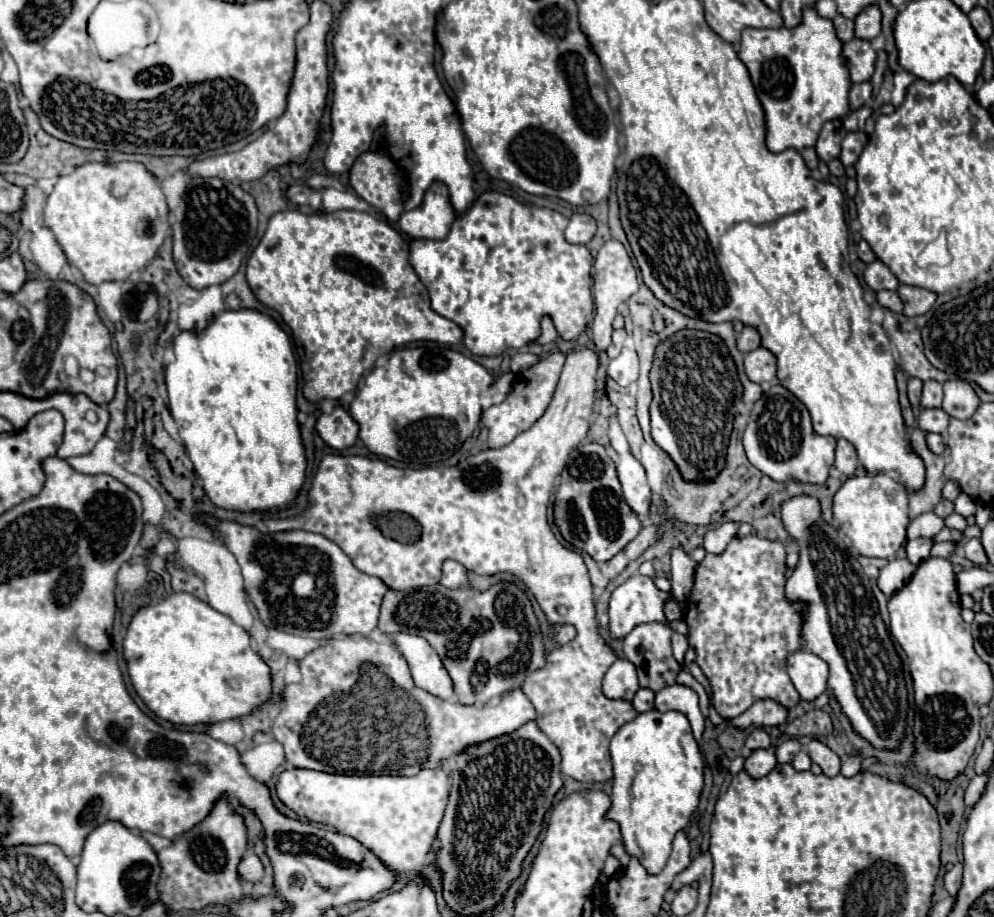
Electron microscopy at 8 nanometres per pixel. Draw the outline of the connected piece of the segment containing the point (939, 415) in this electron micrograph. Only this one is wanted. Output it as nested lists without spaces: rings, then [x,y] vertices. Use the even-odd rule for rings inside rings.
[[[921,409],[917,427],[925,433],[945,433],[949,419],[951,417],[943,409]]]

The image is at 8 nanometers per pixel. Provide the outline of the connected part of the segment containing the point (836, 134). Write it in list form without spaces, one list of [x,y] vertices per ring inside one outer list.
[[[839,119],[825,123],[825,127],[821,129],[821,135],[819,135],[817,143],[815,143],[815,151],[817,151],[819,159],[827,163],[827,161],[839,157],[841,141],[843,141],[845,135],[847,135],[847,131],[843,129]]]

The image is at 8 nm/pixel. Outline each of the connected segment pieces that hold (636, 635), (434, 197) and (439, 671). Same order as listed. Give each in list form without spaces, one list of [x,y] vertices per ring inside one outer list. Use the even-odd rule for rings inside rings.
[[[643,623],[637,625],[625,639],[623,639],[623,651],[625,657],[635,665],[639,675],[639,685],[643,689],[661,691],[665,687],[671,687],[677,679],[677,673],[681,671],[681,665],[675,661],[671,653],[671,627],[663,623]]]
[[[433,183],[417,209],[401,213],[399,227],[413,239],[443,239],[453,219],[455,211],[449,203],[447,187],[443,183]]]
[[[397,633],[395,639],[399,651],[409,663],[415,685],[441,699],[453,699],[453,681],[449,679],[445,665],[441,663],[439,655],[431,649],[431,645],[423,637],[409,633]]]

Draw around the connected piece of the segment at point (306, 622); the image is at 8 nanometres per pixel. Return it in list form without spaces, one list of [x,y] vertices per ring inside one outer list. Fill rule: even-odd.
[[[205,515],[199,519],[225,537],[227,549],[241,565],[245,589],[267,627],[319,641],[337,635],[369,635],[377,627],[387,585],[379,577],[355,569],[341,547],[325,535],[309,531],[263,535],[255,527],[215,521]]]

